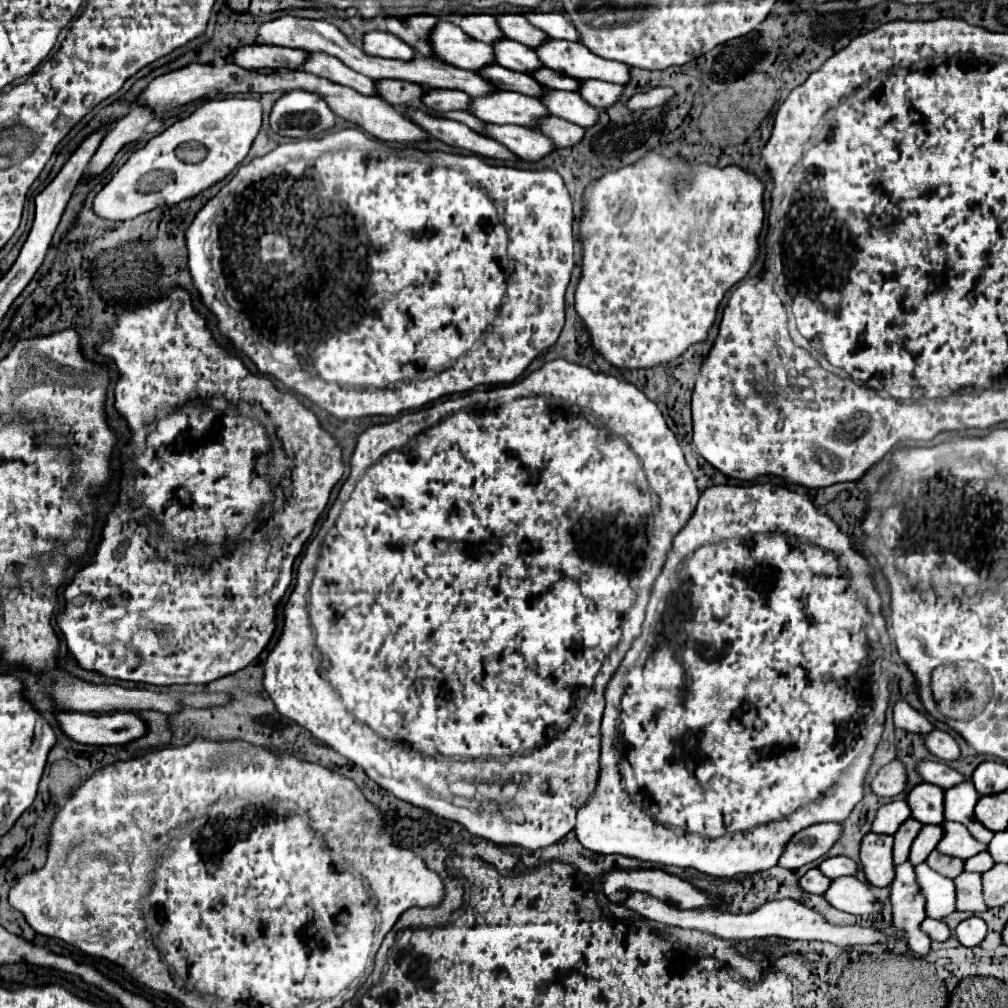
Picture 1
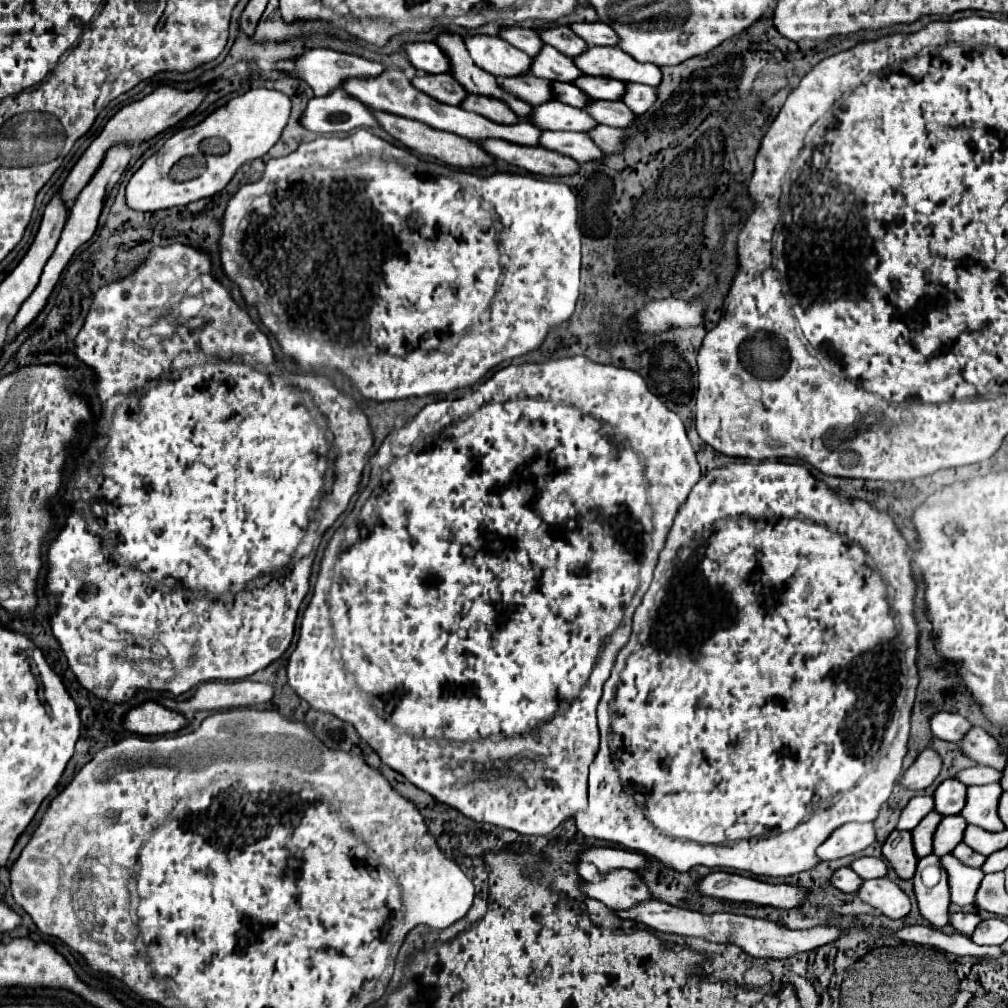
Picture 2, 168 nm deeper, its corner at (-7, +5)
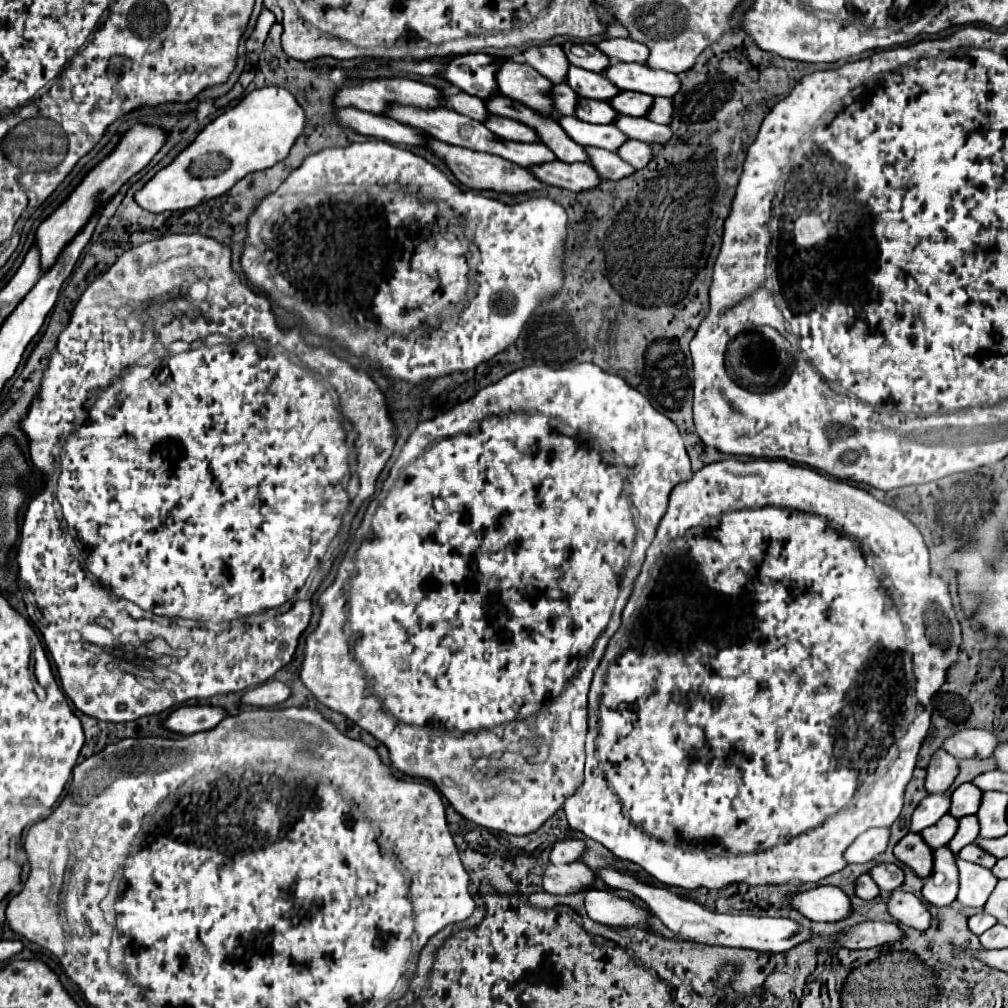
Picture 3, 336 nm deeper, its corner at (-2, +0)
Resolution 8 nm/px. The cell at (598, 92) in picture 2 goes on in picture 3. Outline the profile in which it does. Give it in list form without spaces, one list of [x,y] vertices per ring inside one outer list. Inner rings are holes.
[[[629,90],[617,94],[617,98],[609,98],[609,106],[613,106],[613,110],[617,110],[619,114],[627,116],[645,116],[651,104],[653,104],[651,96]]]

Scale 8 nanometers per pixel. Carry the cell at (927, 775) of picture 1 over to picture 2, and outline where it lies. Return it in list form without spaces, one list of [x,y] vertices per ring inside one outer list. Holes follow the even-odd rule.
[[[976,765],[976,767],[970,767],[970,769],[960,771],[956,779],[960,779],[964,785],[988,785],[988,783],[1000,783],[1002,771],[996,771],[996,769],[992,769],[992,767]]]

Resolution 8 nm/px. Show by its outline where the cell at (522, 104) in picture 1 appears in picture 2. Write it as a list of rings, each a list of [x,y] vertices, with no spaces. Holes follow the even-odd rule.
[[[548,101],[544,105],[534,107],[532,125],[550,131],[590,131],[598,127],[598,121],[590,117],[584,109],[574,109],[570,105],[562,105],[562,101]]]

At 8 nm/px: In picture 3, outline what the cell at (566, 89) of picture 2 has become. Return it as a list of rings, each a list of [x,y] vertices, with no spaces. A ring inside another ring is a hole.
[[[579,98],[579,100],[577,100],[575,116],[577,116],[579,120],[591,122],[591,124],[611,124],[611,122],[617,118],[617,112],[609,106],[609,102]]]

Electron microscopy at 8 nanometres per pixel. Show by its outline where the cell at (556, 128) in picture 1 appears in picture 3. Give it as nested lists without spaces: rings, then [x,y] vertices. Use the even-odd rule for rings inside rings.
[[[625,140],[621,144],[621,150],[617,150],[617,156],[625,162],[629,162],[635,170],[647,166],[647,162],[653,158],[651,150],[649,150],[649,144],[641,142],[641,140]]]

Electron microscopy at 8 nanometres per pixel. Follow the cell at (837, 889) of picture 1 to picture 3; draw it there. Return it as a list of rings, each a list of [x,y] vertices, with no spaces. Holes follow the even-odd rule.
[[[901,888],[893,890],[891,896],[887,898],[887,912],[899,924],[905,924],[905,926],[911,926],[917,930],[927,930],[929,922],[931,922],[931,914],[921,904],[921,900],[909,892],[903,892]]]

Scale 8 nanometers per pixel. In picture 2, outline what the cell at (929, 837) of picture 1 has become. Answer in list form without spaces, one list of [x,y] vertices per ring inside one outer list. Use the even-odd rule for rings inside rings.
[[[962,815],[944,817],[934,833],[934,853],[940,857],[946,853],[952,853],[952,849],[962,841],[966,827],[968,823]]]

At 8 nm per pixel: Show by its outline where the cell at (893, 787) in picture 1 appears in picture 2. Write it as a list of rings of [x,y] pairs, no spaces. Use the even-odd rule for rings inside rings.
[[[928,747],[924,749],[924,753],[918,755],[918,761],[908,771],[904,771],[900,783],[908,789],[926,789],[934,783],[940,771],[942,771],[942,759],[932,747]]]

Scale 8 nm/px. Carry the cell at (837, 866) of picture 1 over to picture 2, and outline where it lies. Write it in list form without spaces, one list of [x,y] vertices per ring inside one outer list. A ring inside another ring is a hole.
[[[860,857],[850,865],[862,879],[874,879],[874,877],[886,877],[888,865],[884,859],[878,857]]]

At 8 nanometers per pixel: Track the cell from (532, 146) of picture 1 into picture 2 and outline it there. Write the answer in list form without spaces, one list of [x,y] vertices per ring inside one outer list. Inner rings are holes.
[[[542,131],[542,147],[566,153],[578,163],[600,161],[606,153],[586,135],[586,133],[566,133],[566,131]]]

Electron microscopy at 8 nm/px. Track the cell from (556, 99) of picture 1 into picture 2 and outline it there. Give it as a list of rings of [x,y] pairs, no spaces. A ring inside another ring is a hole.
[[[590,101],[586,111],[602,125],[610,127],[632,127],[636,115],[622,101]]]

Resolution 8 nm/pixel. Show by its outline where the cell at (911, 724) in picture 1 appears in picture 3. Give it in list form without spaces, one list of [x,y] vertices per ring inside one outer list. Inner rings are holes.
[[[963,728],[943,742],[943,750],[955,758],[989,758],[997,746],[997,738],[987,730]]]

